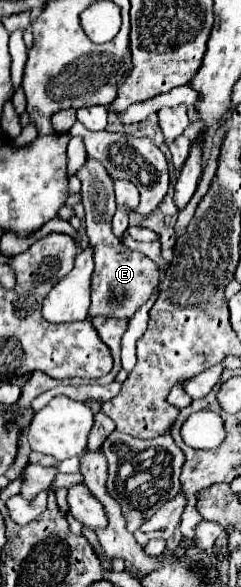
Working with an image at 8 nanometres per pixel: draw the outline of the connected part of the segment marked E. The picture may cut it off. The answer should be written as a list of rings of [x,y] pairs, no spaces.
[[[86,158],[86,164],[78,170],[78,178],[82,180],[82,204],[86,210],[86,234],[90,238],[90,246],[94,250],[94,272],[92,272],[92,306],[88,316],[110,316],[128,320],[132,314],[152,296],[154,288],[160,282],[158,266],[138,251],[130,250],[122,244],[120,238],[112,234],[112,216],[116,212],[114,200],[114,182],[104,170],[100,162],[94,158]]]

